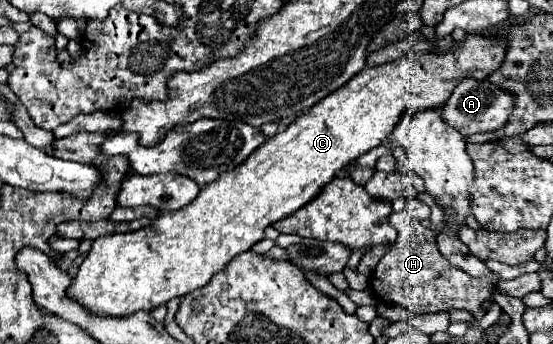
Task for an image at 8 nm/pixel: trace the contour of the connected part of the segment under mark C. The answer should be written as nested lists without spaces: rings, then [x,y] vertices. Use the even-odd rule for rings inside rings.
[[[467,35],[463,43],[457,43],[455,49],[445,55],[407,55],[385,65],[365,67],[339,91],[327,95],[323,101],[295,119],[285,131],[265,141],[263,149],[255,149],[255,153],[251,153],[251,157],[243,161],[239,169],[231,169],[223,173],[219,181],[205,185],[187,207],[161,213],[151,221],[151,225],[139,231],[121,235],[113,233],[95,239],[89,255],[79,267],[79,273],[67,289],[67,297],[99,317],[129,317],[137,311],[153,311],[155,307],[165,305],[175,297],[185,297],[187,293],[205,287],[215,273],[223,271],[231,263],[233,257],[249,251],[257,241],[261,241],[265,237],[267,225],[273,225],[275,221],[295,213],[299,207],[309,203],[343,167],[369,149],[385,143],[401,113],[441,107],[453,89],[461,83],[461,79],[485,79],[501,65],[503,57],[503,43],[495,43],[495,39],[489,37]]]

